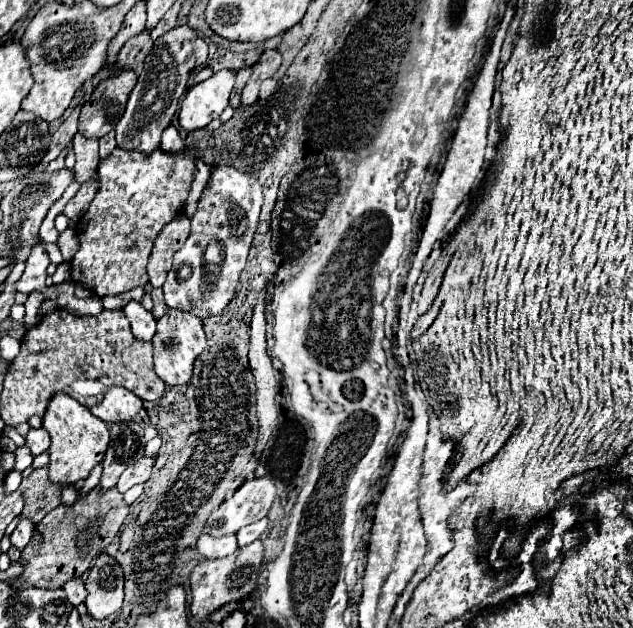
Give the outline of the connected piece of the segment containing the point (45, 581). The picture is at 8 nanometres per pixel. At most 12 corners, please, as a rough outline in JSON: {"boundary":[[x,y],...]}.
{"boundary":[[116,487],[60,505],[22,551],[26,587],[82,577],[130,509]]}

